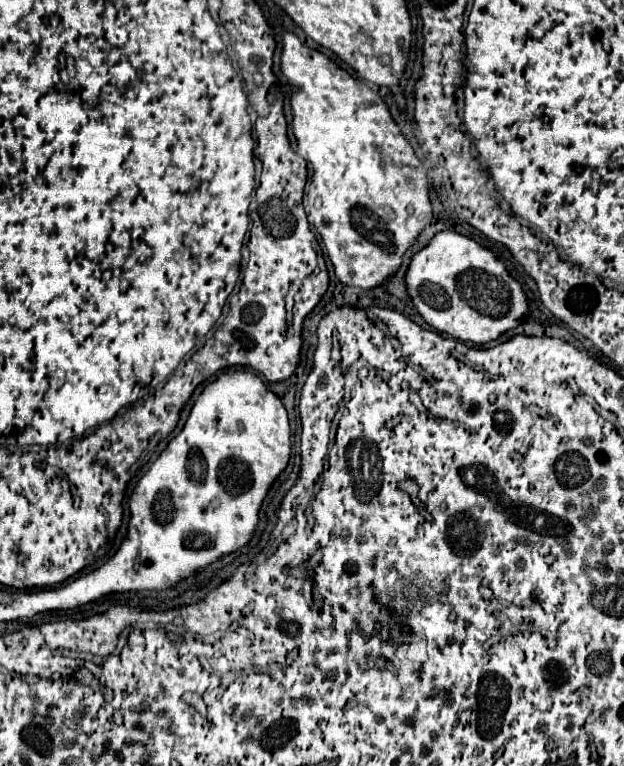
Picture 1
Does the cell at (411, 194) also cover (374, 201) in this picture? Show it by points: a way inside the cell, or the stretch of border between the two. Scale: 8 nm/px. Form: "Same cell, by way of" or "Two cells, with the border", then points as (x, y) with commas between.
Same cell, by way of (406, 199)

